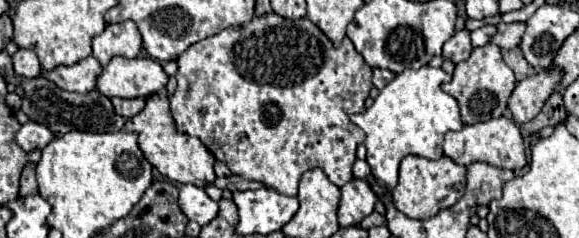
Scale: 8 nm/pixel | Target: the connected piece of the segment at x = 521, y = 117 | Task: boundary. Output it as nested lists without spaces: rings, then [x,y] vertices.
[[[545,70],[541,74],[535,74],[531,78],[525,78],[515,84],[515,90],[511,92],[507,100],[507,108],[511,112],[511,118],[517,126],[533,120],[545,100],[551,96],[555,86],[561,80],[559,70]]]

